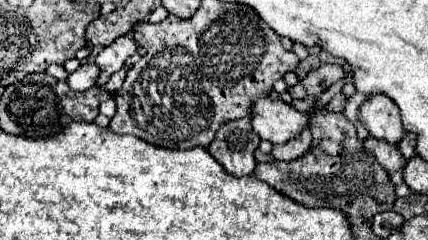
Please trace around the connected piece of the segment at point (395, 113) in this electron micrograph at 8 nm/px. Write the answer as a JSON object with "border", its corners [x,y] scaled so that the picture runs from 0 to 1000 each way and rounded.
{"border":[[[871,392],[843,433],[839,500],[857,525],[867,567],[914,600],[928,600],[951,558],[951,542],[937,525],[932,450],[909,400],[895,392]]]}

